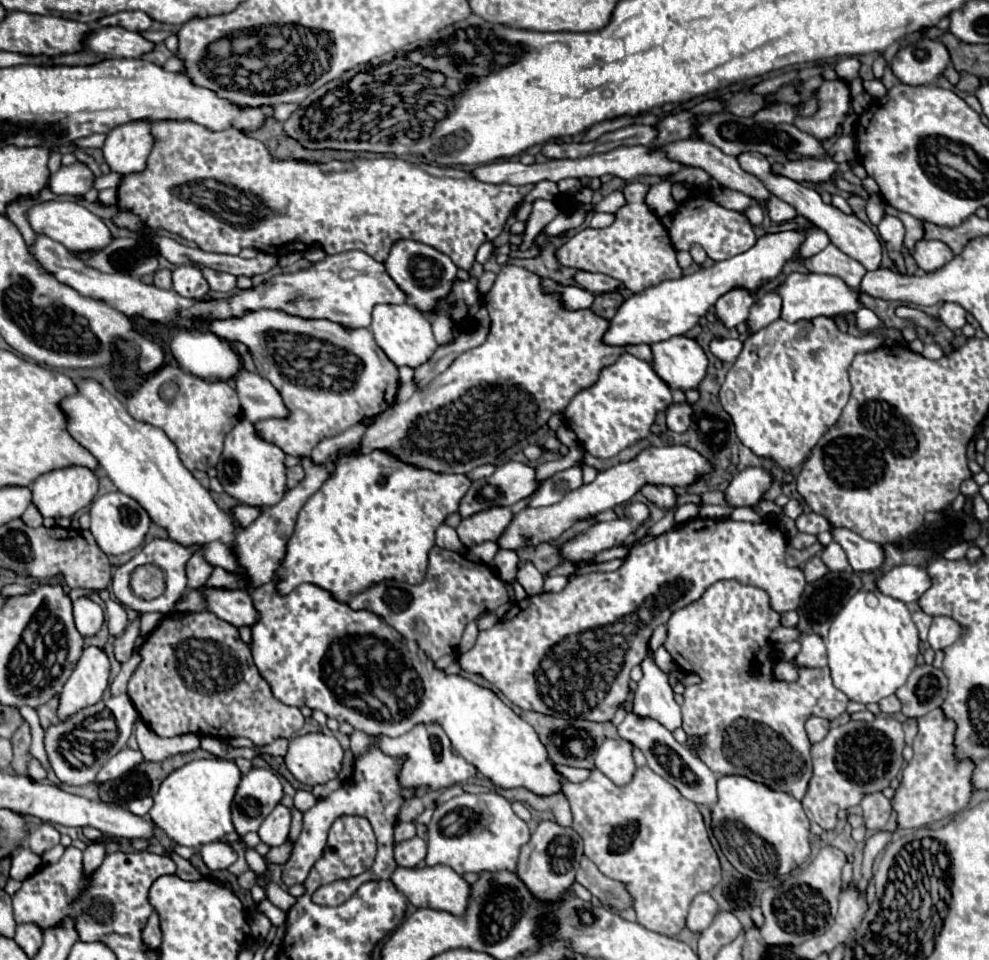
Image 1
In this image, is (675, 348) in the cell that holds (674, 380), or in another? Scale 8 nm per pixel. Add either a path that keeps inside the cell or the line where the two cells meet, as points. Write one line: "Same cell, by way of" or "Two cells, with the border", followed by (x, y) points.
Same cell, by way of (677, 377)

